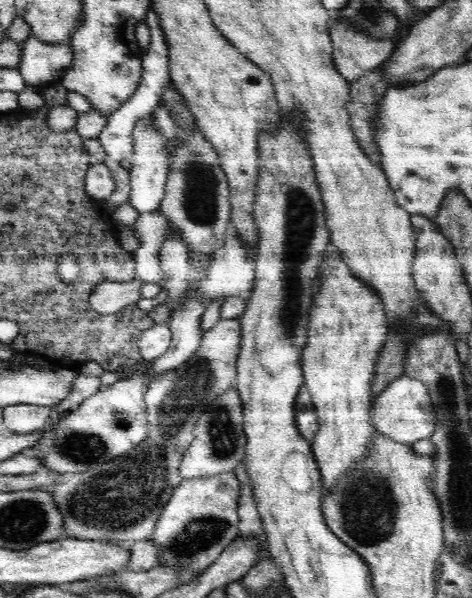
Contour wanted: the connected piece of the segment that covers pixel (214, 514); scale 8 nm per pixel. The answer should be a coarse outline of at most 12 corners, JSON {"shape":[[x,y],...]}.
{"shape":[[233,471],[183,479],[154,534],[189,582],[239,536]]}

